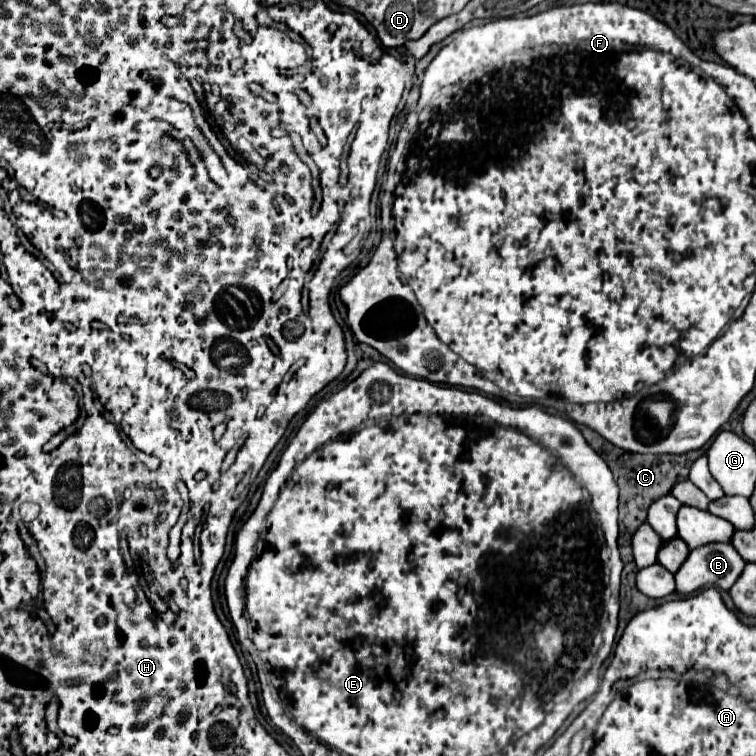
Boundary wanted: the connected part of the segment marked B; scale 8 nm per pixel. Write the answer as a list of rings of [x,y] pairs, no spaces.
[[[733,545],[697,547],[687,557],[687,563],[675,573],[677,591],[691,595],[705,587],[729,591],[745,569],[745,561]]]

